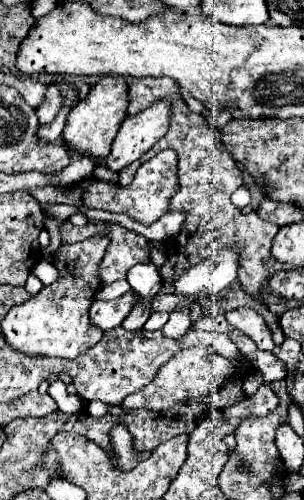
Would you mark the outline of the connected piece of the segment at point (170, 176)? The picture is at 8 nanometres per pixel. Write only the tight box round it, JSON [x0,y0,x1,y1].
[30,149,178,225]

